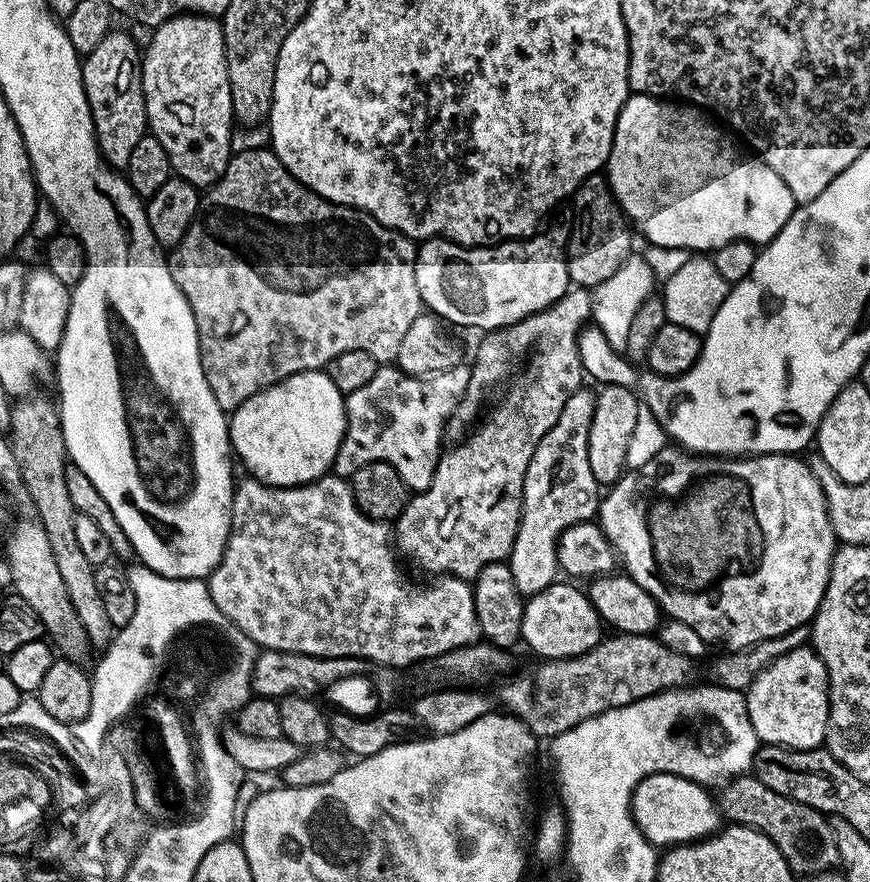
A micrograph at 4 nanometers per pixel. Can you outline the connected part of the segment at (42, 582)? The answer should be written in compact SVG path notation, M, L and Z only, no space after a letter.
M38 519L20 520L13 526L12 537L8 540L8 568L12 571L15 595L26 598L26 602L38 610L44 631L58 649L59 655L69 660L83 661L84 648L86 649L84 627L82 622L78 622L78 614L74 614L74 606L66 592L66 585L62 582L62 574L58 574L58 565L54 562L46 530Z

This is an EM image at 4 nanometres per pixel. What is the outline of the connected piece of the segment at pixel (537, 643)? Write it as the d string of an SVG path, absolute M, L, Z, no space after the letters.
M563 582L551 584L549 588L547 588L546 590L542 590L540 593L538 593L538 595L531 597L531 599L529 599L527 603L525 603L524 621L522 622L522 640L525 645L528 643L529 646L532 647L538 655L540 655L537 657L547 658L549 660L563 660L566 656L581 656L583 652L589 652L592 649L592 647L600 643L602 639L602 633L600 633L600 628L602 629L602 621L600 619L600 615L596 613L596 608L593 606L591 600L588 599L587 595L585 595L585 593L581 591L581 589L579 592L579 590L575 588L575 586L577 587L575 583L564 583L568 584L563 584Z

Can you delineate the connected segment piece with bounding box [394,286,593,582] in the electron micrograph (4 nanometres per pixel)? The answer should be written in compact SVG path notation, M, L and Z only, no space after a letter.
M569 287L568 293L562 298L558 298L558 302L554 302L546 310L533 312L531 316L522 318L505 328L489 331L485 335L488 337L481 342L480 349L476 352L476 361L471 361L470 364L472 369L470 382L460 398L459 406L454 410L454 414L452 415L452 420L456 422L468 420L465 422L464 428L468 432L473 431L472 437L469 440L462 441L461 444L454 445L449 452L447 449L441 455L440 465L436 468L436 473L430 482L430 486L424 492L415 493L409 499L406 510L402 510L402 514L394 521L394 544L398 549L399 555L405 561L407 561L406 559L413 560L424 572L440 572L436 574L457 576L460 580L469 582L475 581L478 573L486 566L490 566L499 560L507 561L514 546L514 538L518 534L522 498L524 497L524 483L526 482L526 470L530 466L530 458L534 458L534 450L538 446L538 442L542 442L542 438L550 430L550 426L554 426L554 422L558 422L558 414L562 414L562 406L566 406L566 398L570 398L570 394L574 394L574 390L578 390L582 386L582 381L586 376L582 362L579 360L579 334L583 331L585 325L592 320L592 295L593 293L587 288Z

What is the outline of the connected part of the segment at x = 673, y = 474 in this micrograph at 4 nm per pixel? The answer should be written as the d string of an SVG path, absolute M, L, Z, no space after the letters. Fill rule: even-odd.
M667 446L641 468L625 471L624 475L603 493L598 523L612 544L623 571L631 580L638 582L638 586L642 586L646 594L656 599L656 605L665 617L686 622L686 626L690 626L690 630L696 631L709 645L721 640L726 646L724 648L728 650L751 648L753 644L764 639L778 638L790 630L805 627L811 621L824 597L832 561L836 555L838 541L836 531L832 528L832 519L828 516L824 491L818 478L814 478L811 463L804 461L803 464L800 459L796 454L743 458L701 456L679 446Z

